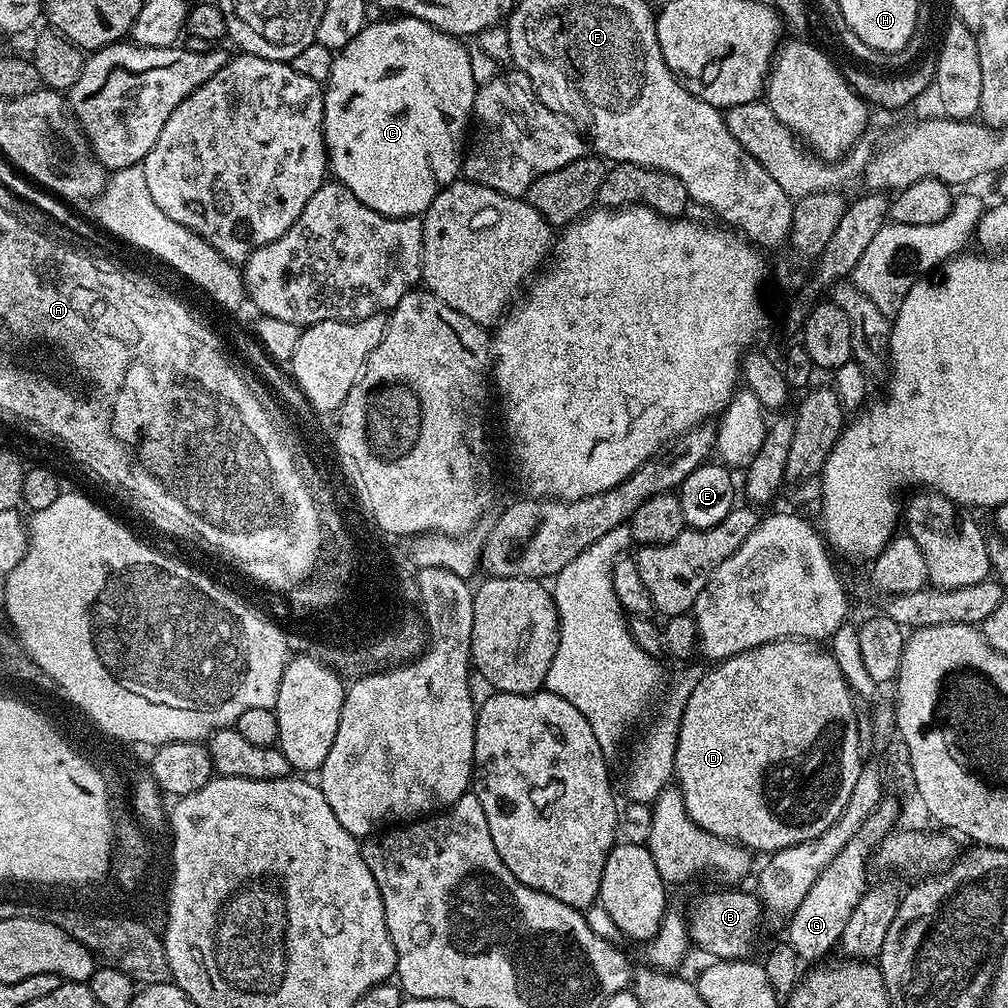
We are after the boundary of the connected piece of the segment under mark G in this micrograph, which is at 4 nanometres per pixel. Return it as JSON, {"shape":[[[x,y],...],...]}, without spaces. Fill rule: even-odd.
{"shape":[[[891,798],[880,801],[876,811],[870,813],[864,819],[860,829],[847,840],[834,862],[830,862],[818,876],[814,878],[814,884],[810,890],[806,890],[806,898],[794,910],[788,924],[788,936],[786,942],[794,946],[794,950],[800,955],[801,961],[821,961],[826,952],[835,949],[842,938],[842,930],[846,930],[846,922],[850,922],[850,914],[854,914],[854,906],[862,898],[862,894],[868,891],[868,860],[873,859],[874,853],[879,848],[889,832],[893,831],[896,815],[900,808]]]}

